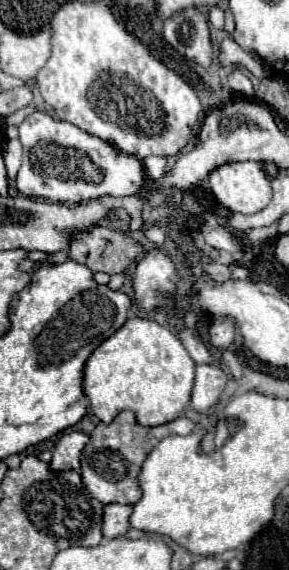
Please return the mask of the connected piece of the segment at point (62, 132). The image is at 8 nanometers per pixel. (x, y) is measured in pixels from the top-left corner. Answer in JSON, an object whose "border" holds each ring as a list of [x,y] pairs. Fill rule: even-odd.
{"border":[[[44,110],[32,112],[20,126],[24,148],[22,168],[18,170],[16,188],[22,196],[48,198],[52,202],[84,202],[102,196],[130,196],[144,186],[142,162],[136,156],[118,152],[112,144],[80,130],[78,126],[52,118]]]}

